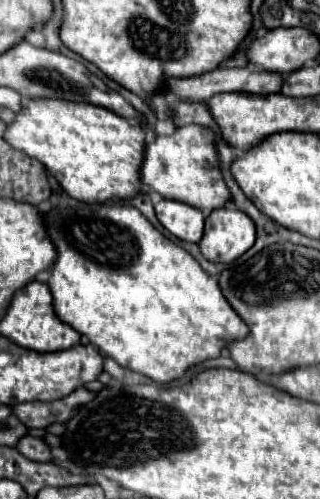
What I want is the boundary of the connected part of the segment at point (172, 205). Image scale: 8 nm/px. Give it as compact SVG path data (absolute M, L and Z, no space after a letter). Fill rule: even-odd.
M161 200L155 204L157 220L173 236L185 242L199 242L203 236L203 214L201 210L187 206L183 202Z

